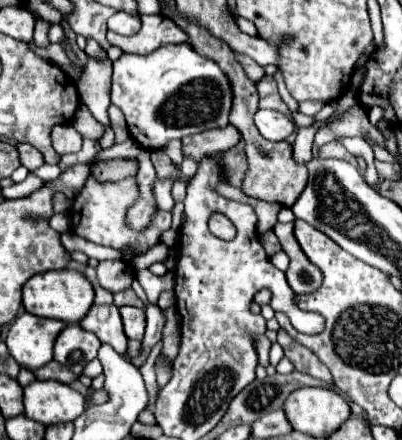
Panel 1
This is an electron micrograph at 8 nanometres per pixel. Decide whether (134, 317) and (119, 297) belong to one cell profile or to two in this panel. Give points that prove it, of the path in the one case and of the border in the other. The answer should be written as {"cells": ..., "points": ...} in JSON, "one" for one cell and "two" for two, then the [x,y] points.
{"cells":"two","points":[[119,309],[122,306],[144,308]]}

